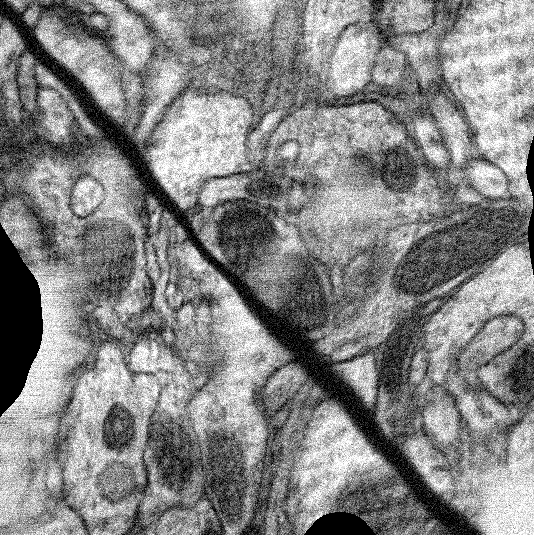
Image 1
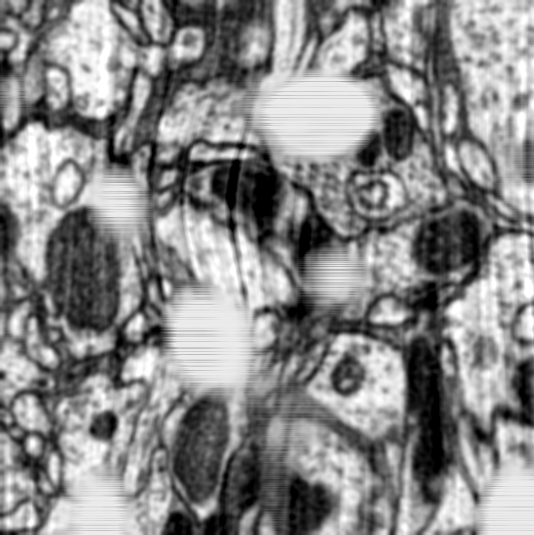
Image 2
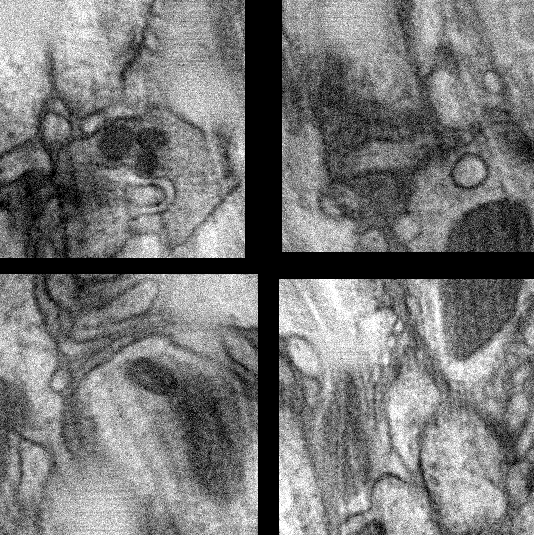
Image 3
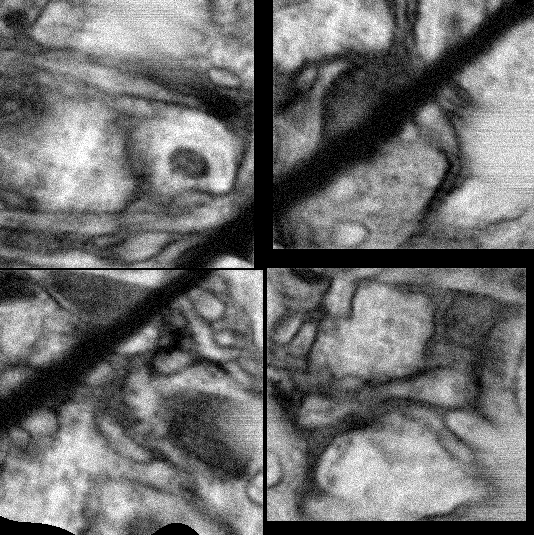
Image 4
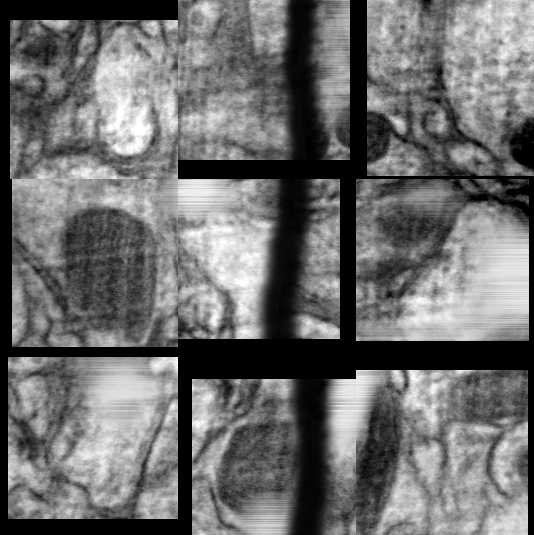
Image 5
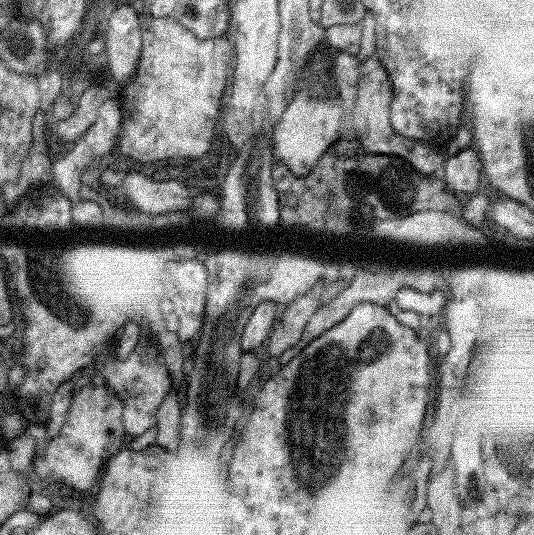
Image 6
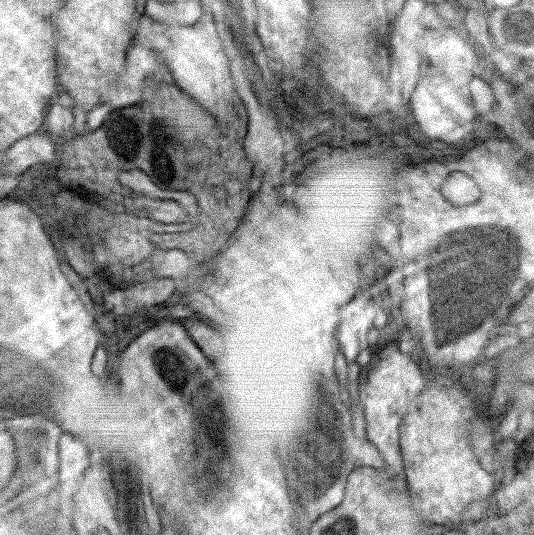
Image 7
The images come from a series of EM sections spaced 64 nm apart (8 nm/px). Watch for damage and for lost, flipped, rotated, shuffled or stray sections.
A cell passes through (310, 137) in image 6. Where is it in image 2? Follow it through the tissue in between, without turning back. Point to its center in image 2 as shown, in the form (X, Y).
(338, 56)

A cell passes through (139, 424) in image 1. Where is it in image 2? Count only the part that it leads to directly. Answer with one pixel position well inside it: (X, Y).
(94, 431)

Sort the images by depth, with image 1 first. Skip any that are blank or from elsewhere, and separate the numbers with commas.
1, 4, 2, 5, 7, 3, 6

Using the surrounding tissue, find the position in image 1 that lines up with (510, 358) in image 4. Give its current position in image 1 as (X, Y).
(231, 7)

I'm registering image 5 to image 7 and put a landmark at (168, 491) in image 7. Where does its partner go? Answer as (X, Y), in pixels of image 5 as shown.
(336, 498)

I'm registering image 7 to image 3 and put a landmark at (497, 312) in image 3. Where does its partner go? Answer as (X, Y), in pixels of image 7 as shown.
(492, 298)

